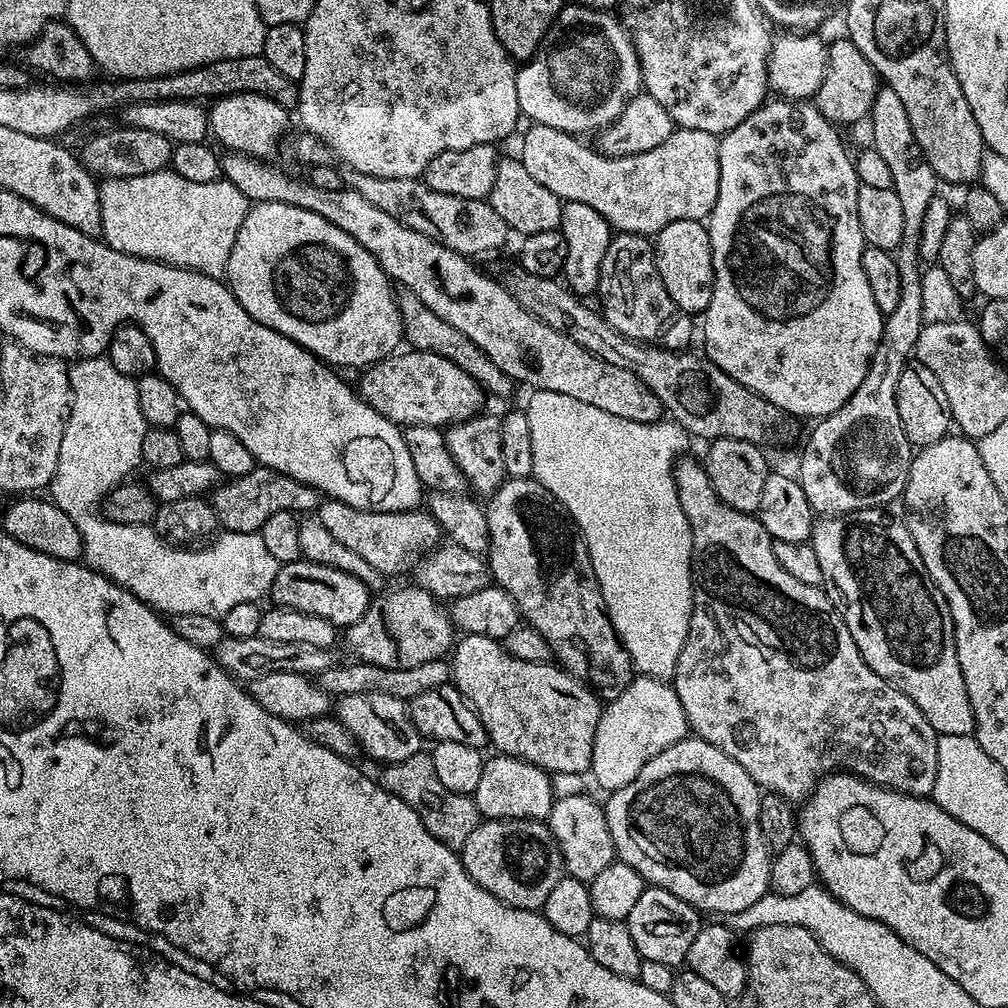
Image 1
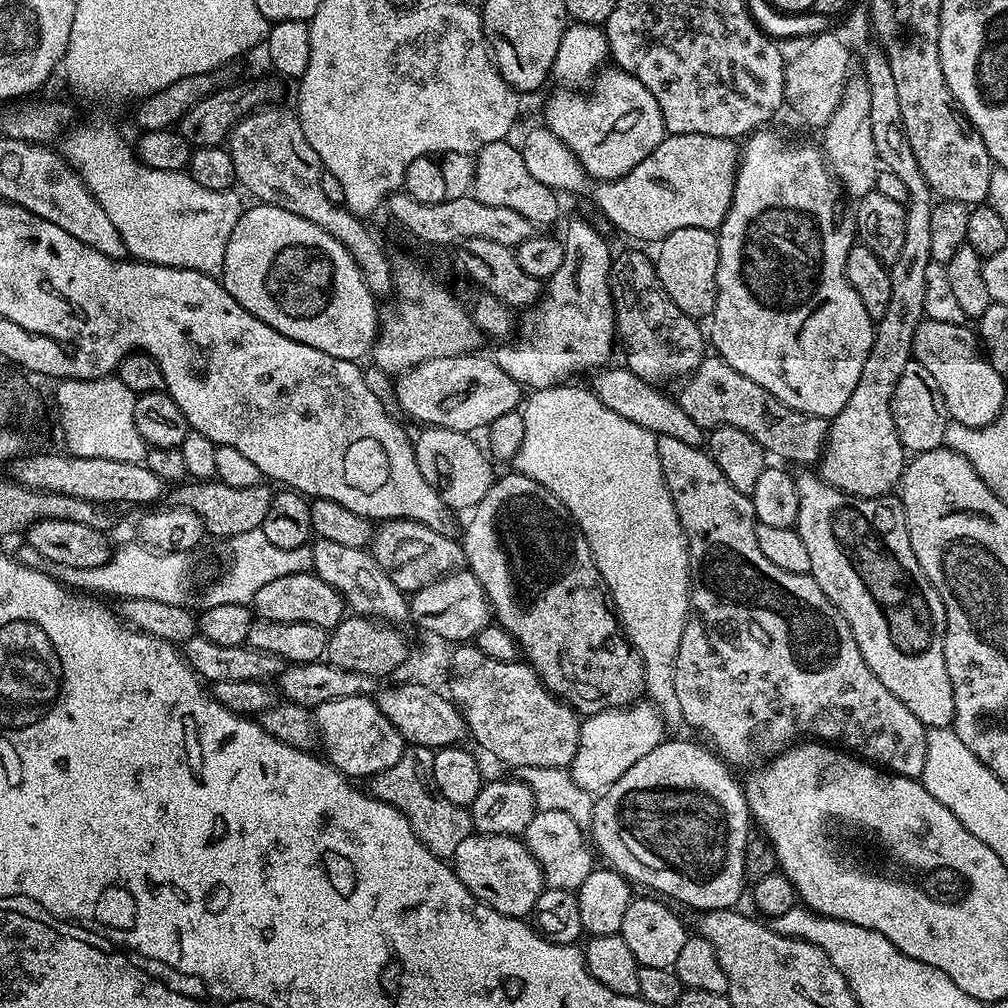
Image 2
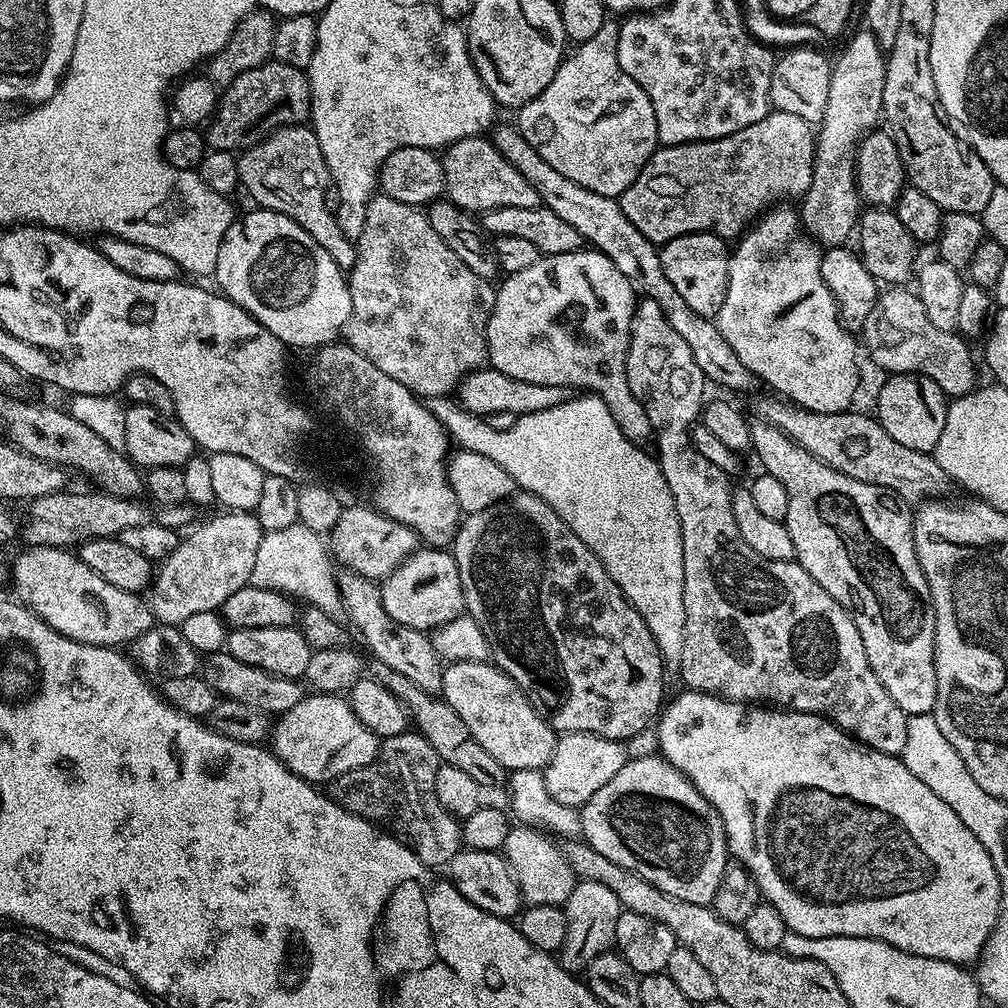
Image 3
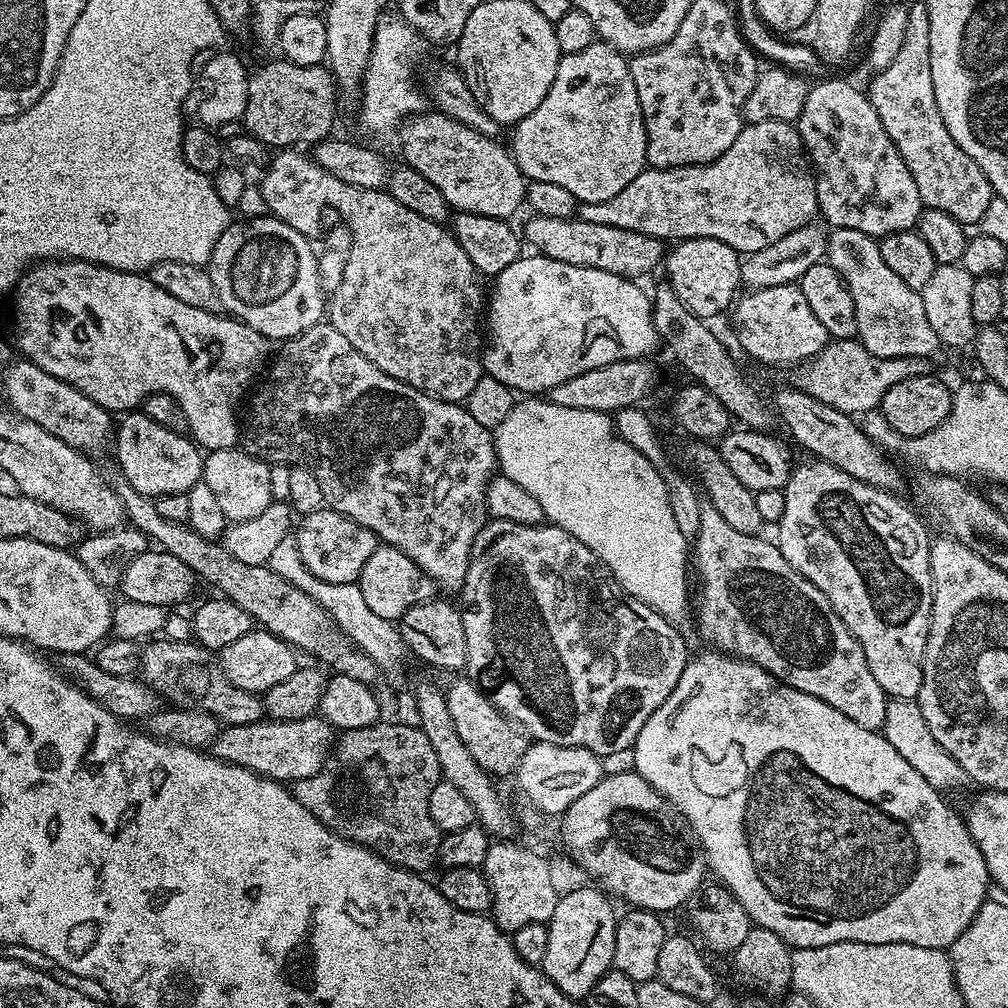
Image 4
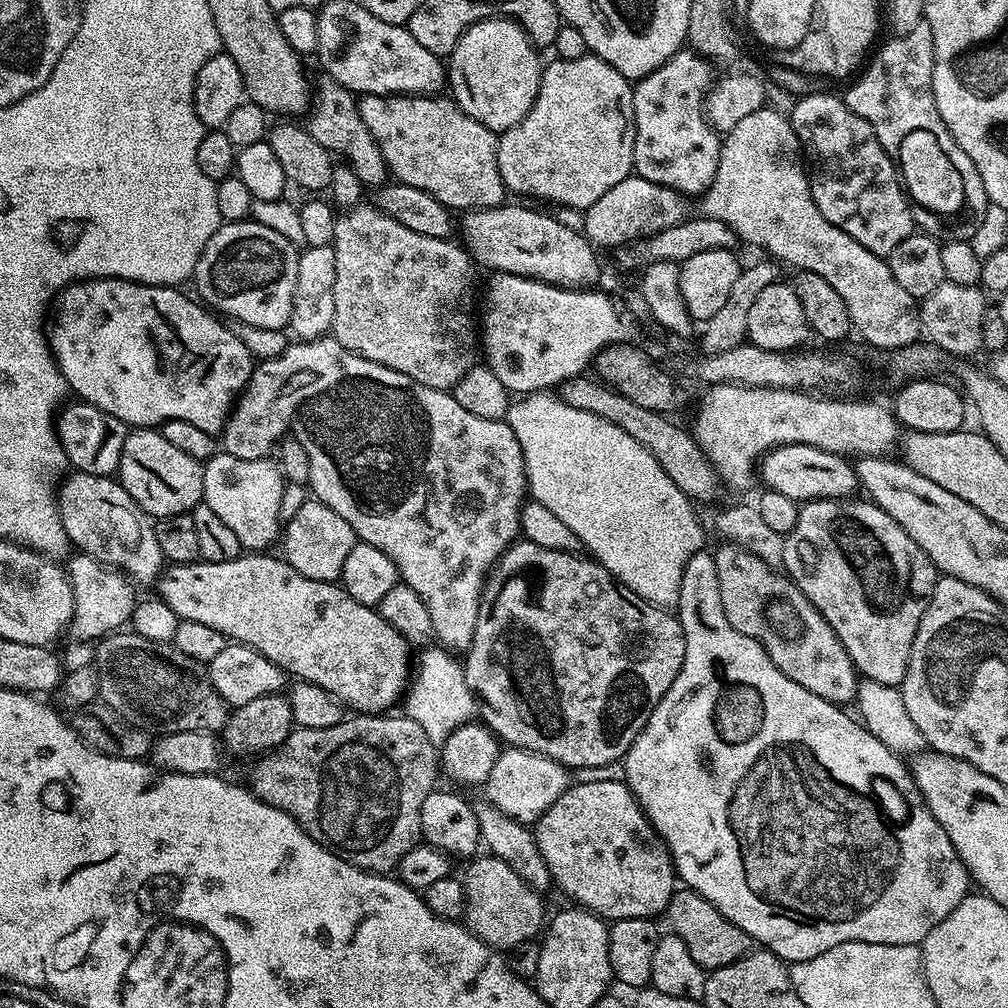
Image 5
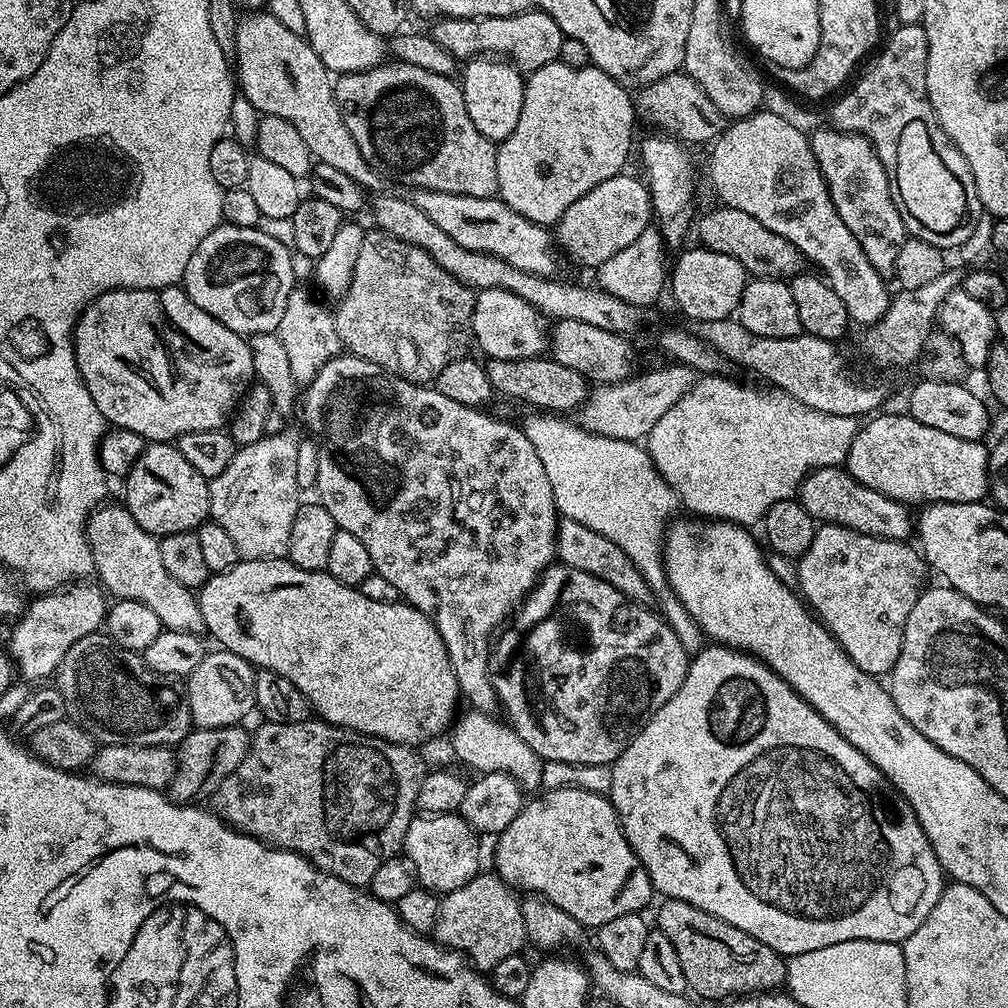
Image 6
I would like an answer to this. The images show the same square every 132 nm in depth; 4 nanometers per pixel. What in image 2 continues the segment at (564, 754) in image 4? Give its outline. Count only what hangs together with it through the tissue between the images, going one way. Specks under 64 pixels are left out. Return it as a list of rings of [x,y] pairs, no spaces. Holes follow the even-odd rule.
[[[637,702],[627,708],[611,708],[581,719],[578,750],[570,765],[573,781],[591,794],[602,793],[614,786],[614,782],[618,782],[618,778],[638,762],[638,758],[646,758],[646,754],[657,748],[665,736],[664,720],[648,702]]]

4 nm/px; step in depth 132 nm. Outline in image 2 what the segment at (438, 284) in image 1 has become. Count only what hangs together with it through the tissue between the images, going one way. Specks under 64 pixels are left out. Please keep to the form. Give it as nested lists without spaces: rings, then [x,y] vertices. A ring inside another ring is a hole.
[[[607,367],[604,371],[601,371],[595,377],[597,380],[596,385],[594,385],[596,397],[607,408],[614,410],[614,414],[622,414],[622,418],[642,426],[646,431],[655,432],[657,436],[678,438],[678,442],[686,442],[686,446],[705,447],[705,429],[700,428],[698,422],[694,422],[694,418],[690,418],[690,414],[686,414],[683,406],[677,401],[675,404],[670,397],[663,396],[662,393],[658,392],[660,390],[657,387],[635,376],[628,367],[612,367]]]

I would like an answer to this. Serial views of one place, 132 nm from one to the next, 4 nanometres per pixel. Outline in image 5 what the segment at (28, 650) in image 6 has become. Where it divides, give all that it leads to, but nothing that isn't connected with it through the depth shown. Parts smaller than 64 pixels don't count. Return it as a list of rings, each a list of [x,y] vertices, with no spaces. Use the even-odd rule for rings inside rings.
[[[72,555],[67,557],[69,560],[68,564],[66,563],[68,581],[74,598],[70,625],[71,639],[96,642],[111,633],[121,631],[131,621],[132,611],[138,603],[138,595],[136,596],[135,592],[137,589],[133,581],[129,580],[123,572],[110,568],[107,564],[101,564],[91,556]]]

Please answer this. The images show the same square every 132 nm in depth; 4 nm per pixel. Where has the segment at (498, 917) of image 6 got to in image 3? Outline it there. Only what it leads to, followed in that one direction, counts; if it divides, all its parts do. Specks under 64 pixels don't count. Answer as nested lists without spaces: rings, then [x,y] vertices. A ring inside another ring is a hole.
[[[512,826],[509,827],[506,834],[506,842],[502,849],[502,855],[512,868],[512,876],[518,882],[520,898],[525,905],[554,906],[555,904],[559,904],[562,906],[570,898],[570,894],[578,882],[578,877],[574,874],[570,862],[564,857],[563,847],[559,843],[556,845],[551,839],[556,841],[551,835],[541,831],[539,827]]]

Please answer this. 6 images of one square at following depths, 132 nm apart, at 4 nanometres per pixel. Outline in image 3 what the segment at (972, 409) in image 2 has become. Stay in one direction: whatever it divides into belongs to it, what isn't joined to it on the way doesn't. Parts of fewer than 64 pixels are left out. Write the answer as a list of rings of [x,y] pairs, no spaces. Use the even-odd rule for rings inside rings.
[[[892,286],[881,291],[862,329],[862,344],[868,347],[872,360],[888,374],[915,372],[925,376],[943,390],[945,396],[965,396],[977,387],[976,364],[972,361],[969,341],[956,332],[943,332],[926,318],[922,302],[915,291],[904,286]]]

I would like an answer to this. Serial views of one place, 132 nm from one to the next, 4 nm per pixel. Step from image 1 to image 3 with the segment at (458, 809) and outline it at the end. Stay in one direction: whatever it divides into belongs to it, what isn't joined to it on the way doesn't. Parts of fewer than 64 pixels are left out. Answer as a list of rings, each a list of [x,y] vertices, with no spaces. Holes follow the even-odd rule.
[[[415,730],[385,736],[376,760],[370,762],[370,766],[362,766],[331,781],[330,795],[347,812],[353,812],[384,829],[395,840],[401,840],[427,868],[440,870],[462,847],[461,821],[438,802],[434,790],[434,778],[441,763],[436,751]]]

